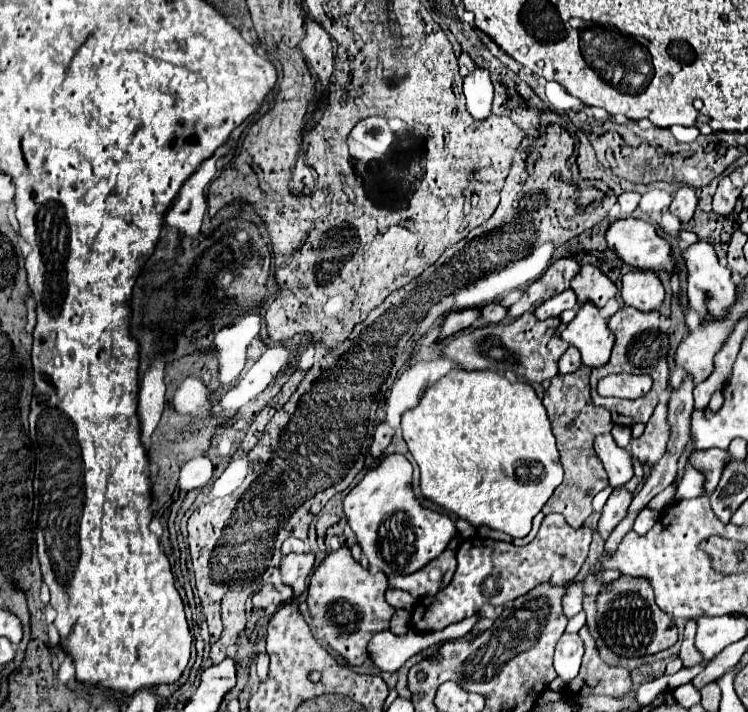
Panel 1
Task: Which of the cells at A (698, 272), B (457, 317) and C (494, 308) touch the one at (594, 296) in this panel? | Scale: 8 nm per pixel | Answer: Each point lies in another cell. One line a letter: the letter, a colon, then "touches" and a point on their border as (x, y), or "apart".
A: apart
B: apart
C: apart

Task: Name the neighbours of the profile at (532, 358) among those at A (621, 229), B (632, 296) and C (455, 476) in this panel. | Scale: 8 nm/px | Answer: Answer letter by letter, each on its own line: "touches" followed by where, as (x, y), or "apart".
A: apart
B: apart
C: touches (485, 369)

